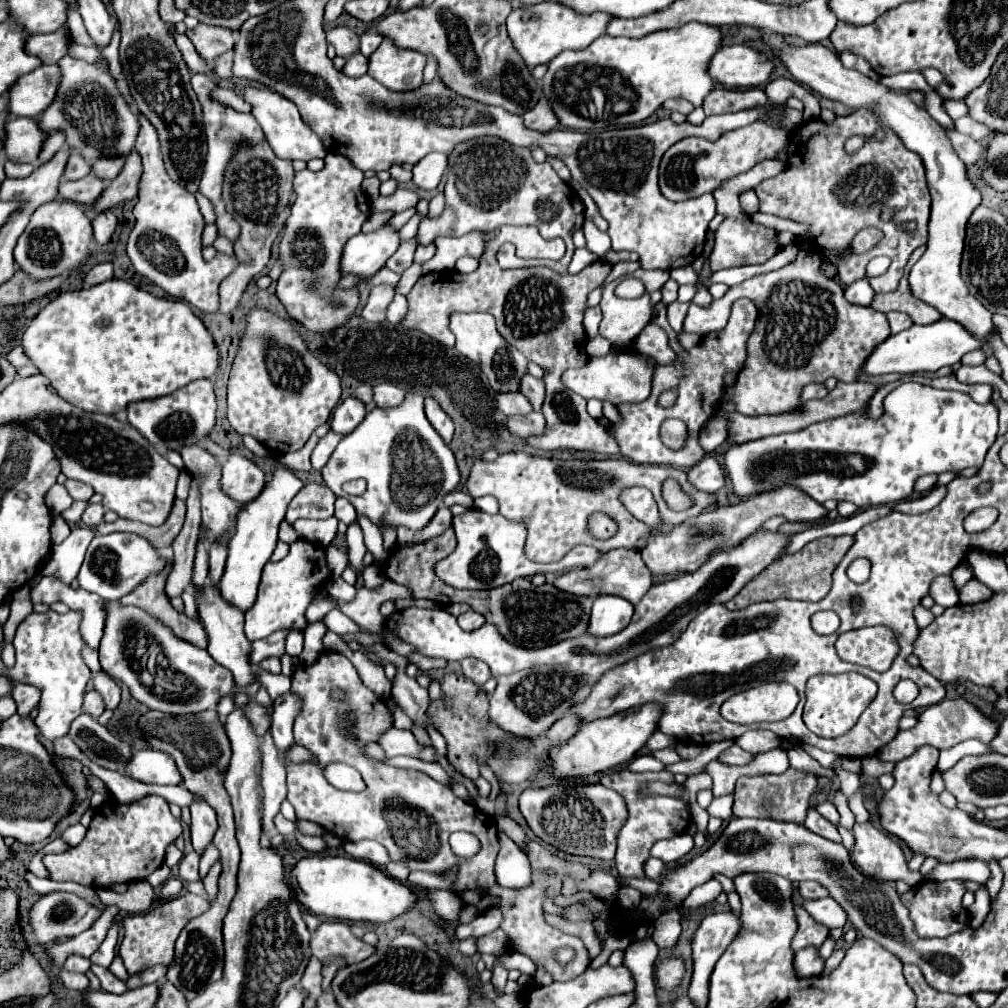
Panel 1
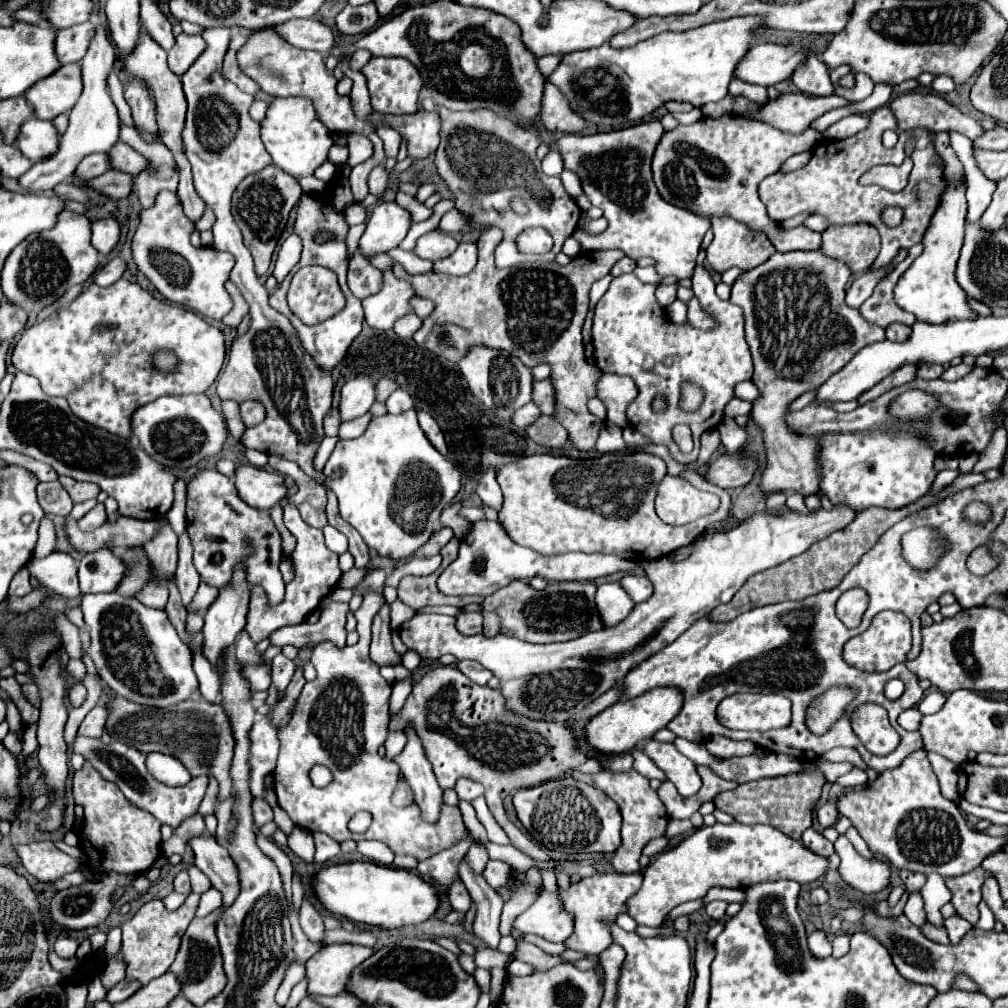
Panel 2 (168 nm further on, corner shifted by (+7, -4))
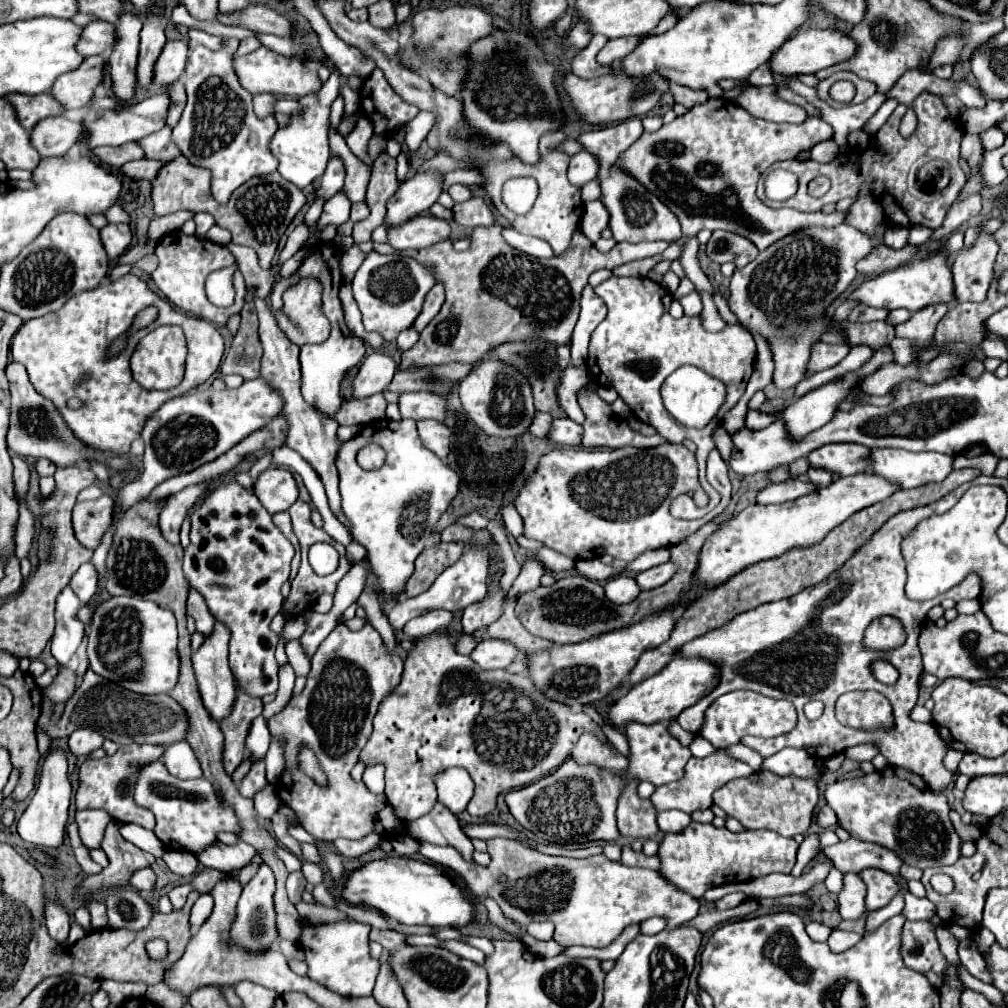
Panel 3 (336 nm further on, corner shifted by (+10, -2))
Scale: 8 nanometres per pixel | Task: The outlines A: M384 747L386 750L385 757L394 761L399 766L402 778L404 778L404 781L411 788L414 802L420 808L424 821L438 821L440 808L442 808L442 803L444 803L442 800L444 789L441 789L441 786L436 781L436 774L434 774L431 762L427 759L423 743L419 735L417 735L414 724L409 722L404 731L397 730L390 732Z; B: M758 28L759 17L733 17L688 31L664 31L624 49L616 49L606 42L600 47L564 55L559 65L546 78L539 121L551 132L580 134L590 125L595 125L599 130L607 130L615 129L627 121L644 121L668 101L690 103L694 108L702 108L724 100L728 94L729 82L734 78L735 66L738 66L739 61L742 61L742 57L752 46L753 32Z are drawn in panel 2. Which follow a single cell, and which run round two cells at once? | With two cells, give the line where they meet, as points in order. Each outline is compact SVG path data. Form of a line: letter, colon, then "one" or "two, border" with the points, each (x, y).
A: two, border (404, 731), (404, 746), (392, 760)
B: two, border (546, 82), (550, 81), (559, 90), (568, 104), (588, 126)

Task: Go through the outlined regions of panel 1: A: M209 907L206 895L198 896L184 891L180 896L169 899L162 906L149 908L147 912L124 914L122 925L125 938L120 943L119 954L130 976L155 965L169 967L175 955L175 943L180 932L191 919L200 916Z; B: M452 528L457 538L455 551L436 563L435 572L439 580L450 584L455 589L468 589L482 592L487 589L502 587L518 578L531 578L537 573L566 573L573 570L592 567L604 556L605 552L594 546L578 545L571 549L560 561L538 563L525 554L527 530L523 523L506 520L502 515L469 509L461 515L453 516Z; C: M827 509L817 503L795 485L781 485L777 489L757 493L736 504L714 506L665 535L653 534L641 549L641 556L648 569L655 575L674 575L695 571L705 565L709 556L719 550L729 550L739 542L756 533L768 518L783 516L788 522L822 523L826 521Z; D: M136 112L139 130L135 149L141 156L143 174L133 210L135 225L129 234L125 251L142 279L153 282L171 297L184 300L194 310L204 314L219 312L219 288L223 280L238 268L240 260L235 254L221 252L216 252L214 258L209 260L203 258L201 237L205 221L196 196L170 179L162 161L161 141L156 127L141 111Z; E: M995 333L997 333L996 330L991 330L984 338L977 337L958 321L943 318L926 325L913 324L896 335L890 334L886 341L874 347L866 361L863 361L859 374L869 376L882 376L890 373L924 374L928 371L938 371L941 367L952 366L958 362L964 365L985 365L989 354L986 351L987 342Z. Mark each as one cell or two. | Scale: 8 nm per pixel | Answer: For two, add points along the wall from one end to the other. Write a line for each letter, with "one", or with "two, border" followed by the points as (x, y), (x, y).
A: one
B: one
C: one
D: one
E: two, border (985, 349), (969, 350), (960, 359), (961, 361)

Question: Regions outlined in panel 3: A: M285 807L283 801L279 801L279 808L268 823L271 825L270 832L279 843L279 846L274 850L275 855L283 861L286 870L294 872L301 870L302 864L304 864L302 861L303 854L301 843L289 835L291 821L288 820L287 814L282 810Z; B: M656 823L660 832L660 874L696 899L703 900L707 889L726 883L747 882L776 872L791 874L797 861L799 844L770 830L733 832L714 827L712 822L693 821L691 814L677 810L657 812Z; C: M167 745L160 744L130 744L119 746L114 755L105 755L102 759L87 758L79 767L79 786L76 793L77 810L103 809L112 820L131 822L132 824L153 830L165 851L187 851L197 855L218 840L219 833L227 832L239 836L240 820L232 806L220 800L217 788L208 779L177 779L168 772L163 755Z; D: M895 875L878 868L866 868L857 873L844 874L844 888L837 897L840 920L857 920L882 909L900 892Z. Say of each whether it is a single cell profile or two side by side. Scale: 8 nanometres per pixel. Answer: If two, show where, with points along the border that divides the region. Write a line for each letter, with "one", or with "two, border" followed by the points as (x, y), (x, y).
A: two, border (279, 845), (291, 851), (301, 861)
B: two, border (692, 821), (681, 830), (663, 832), (660, 835)
C: two, border (161, 759), (146, 764), (136, 774), (132, 791), (133, 800), (153, 814), (153, 829)
D: two, border (858, 874), (866, 889), (864, 904), (868, 912)

